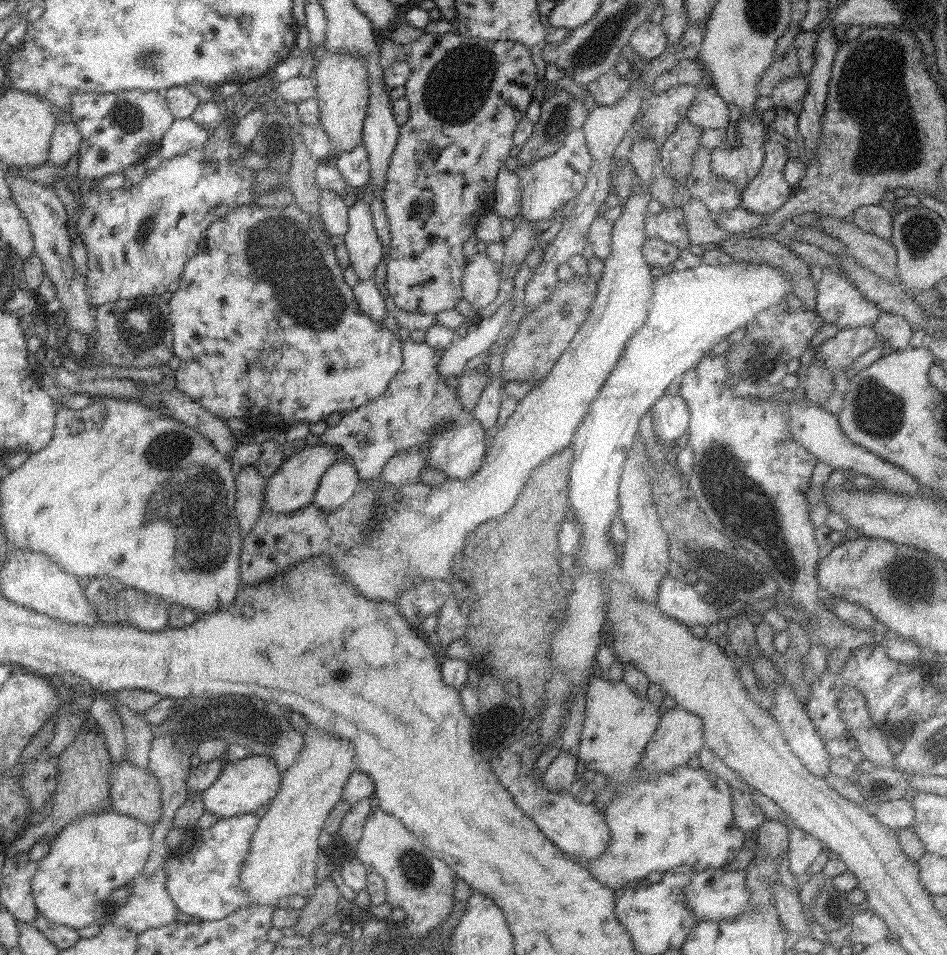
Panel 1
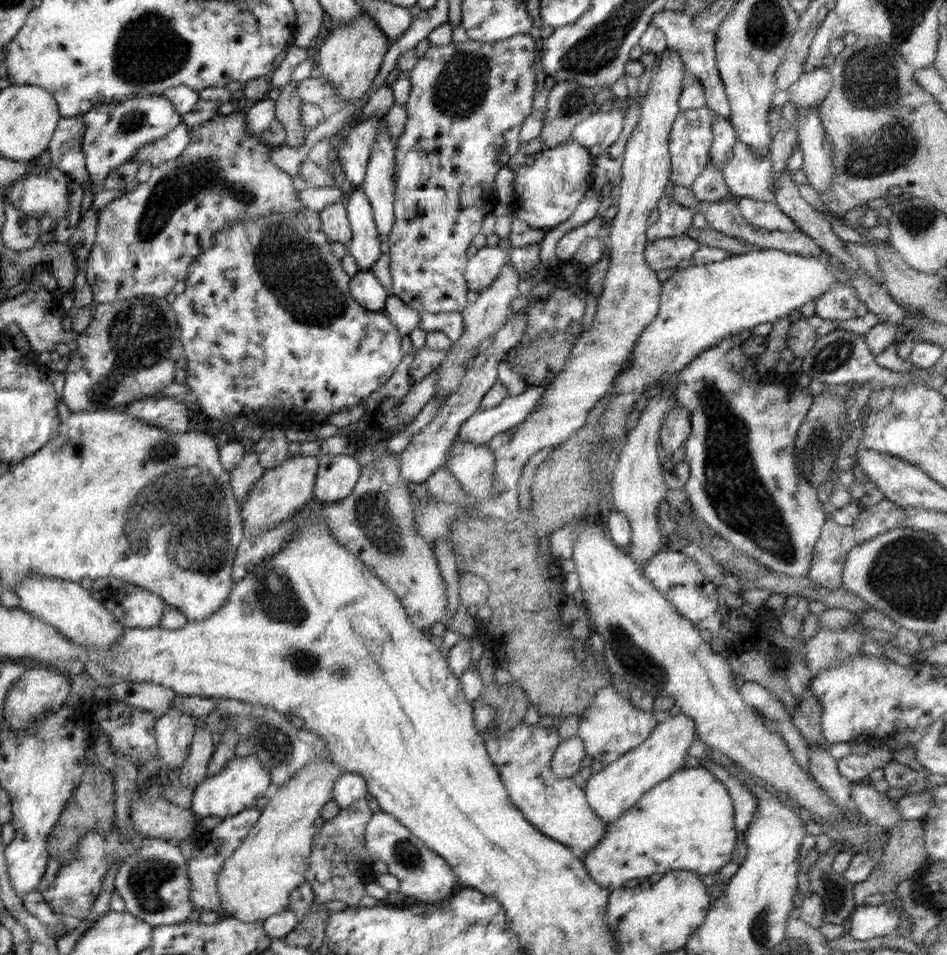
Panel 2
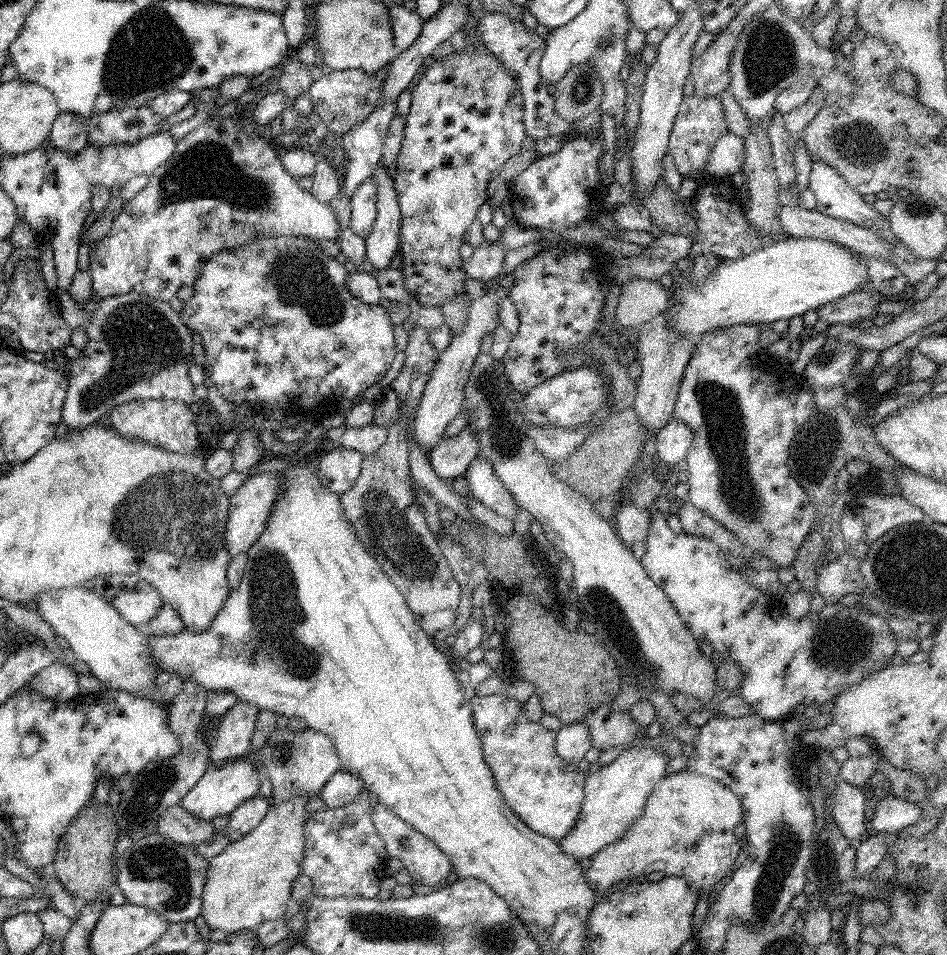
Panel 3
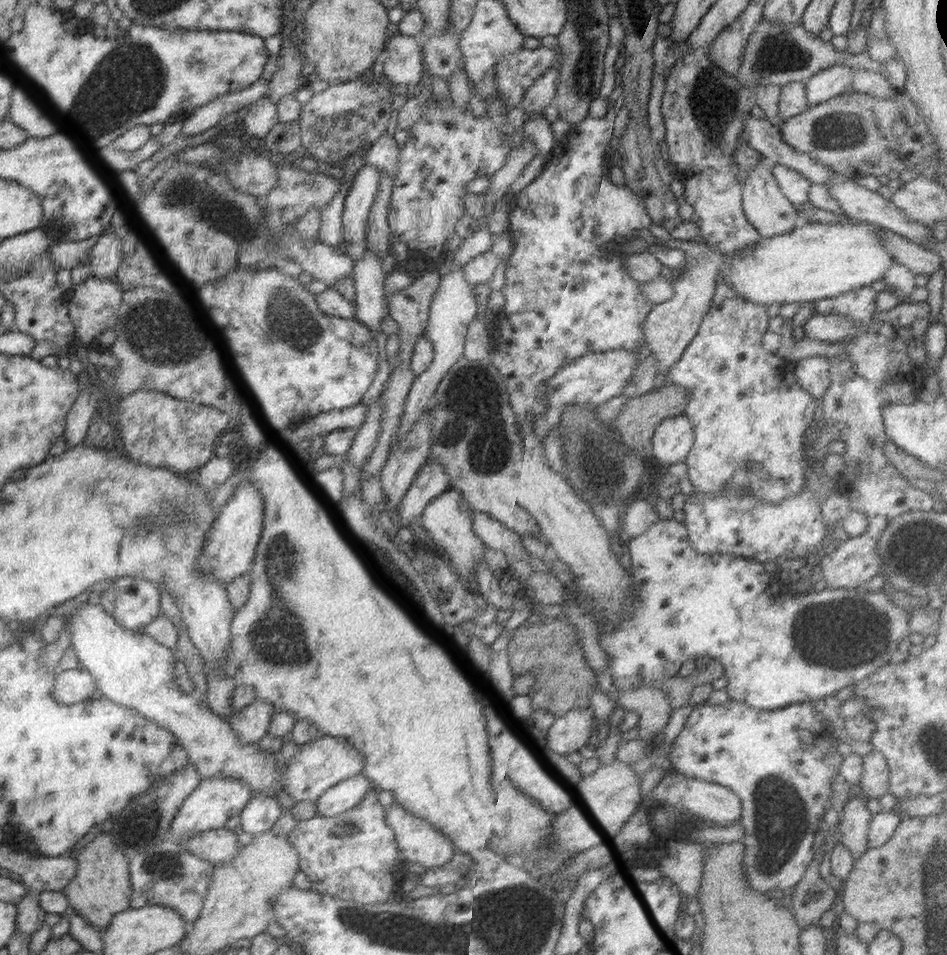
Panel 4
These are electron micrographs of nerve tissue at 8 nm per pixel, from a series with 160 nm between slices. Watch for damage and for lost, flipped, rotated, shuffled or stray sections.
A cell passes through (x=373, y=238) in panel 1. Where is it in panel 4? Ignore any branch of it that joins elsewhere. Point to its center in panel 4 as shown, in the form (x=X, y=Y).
(x=358, y=204)

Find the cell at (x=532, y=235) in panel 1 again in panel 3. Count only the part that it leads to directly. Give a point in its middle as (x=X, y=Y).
(x=442, y=402)

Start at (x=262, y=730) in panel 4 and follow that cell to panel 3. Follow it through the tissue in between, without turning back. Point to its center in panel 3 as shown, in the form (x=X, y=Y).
(x=237, y=728)

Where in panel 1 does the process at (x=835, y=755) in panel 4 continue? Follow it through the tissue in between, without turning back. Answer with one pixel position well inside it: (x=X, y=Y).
(x=741, y=954)

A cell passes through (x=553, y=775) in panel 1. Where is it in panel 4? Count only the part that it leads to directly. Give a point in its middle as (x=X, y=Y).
(x=571, y=731)

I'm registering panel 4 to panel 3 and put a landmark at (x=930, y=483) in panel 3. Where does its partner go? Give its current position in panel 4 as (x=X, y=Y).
(x=929, y=474)

